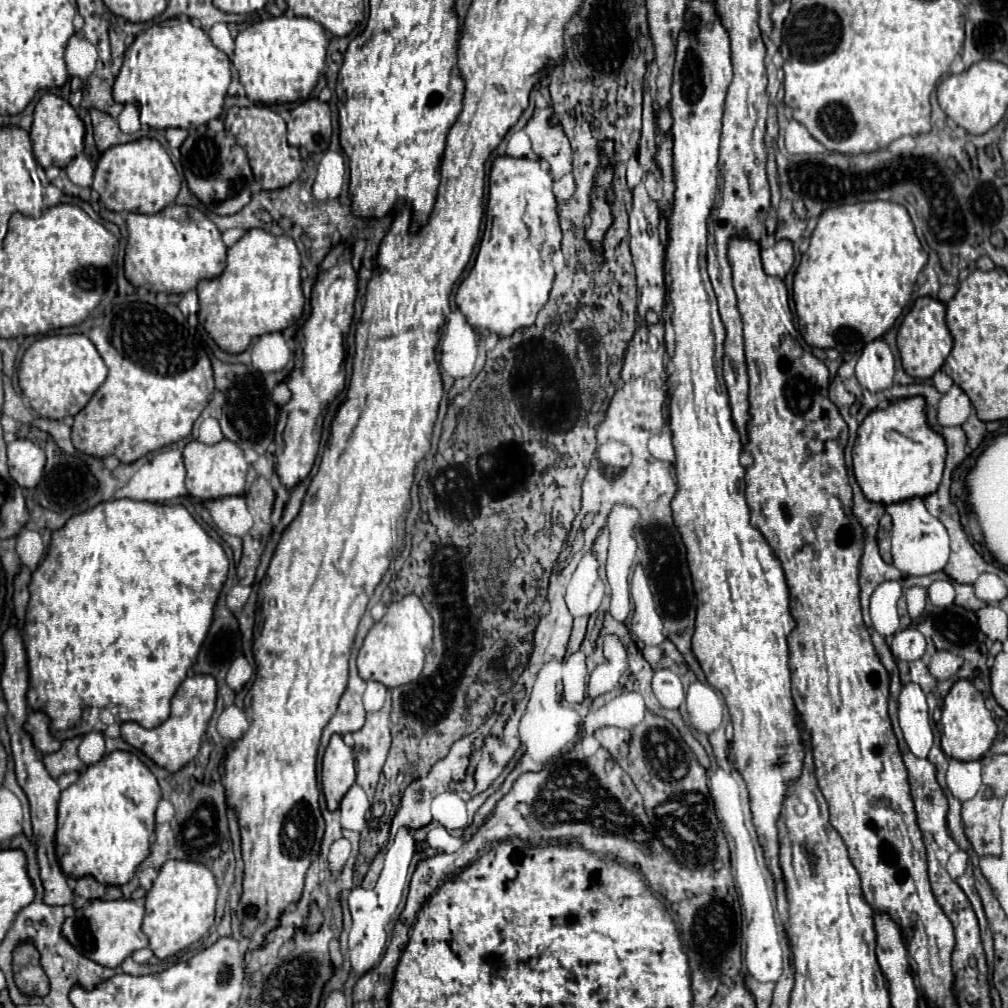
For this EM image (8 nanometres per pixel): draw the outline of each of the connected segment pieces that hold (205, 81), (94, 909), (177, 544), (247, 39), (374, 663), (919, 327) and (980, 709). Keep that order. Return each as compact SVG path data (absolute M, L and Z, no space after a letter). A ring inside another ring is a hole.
M171 18L141 32L131 44L131 48L125 50L121 72L113 85L113 100L119 104L135 104L141 112L141 124L147 124L151 128L189 130L221 116L229 84L231 84L231 62L227 54L215 48L211 38L199 26L193 26L189 20Z
M95 900L87 908L77 908L77 912L65 920L63 934L89 960L95 960L101 966L117 968L127 956L149 944L149 938L141 930L143 914L145 908L135 900Z
M107 500L97 504L93 510L81 512L71 516L63 528L55 530L51 536L49 552L45 560L37 566L29 582L29 606L25 614L23 626L23 642L27 650L29 662L29 690L27 690L27 704L31 710L45 712L51 720L51 734L57 740L67 740L75 736L85 736L89 732L105 732L105 724L99 720L99 714L109 708L115 716L115 722L137 722L143 728L155 728L169 718L169 702L185 680L187 670L193 666L197 652L209 632L213 620L213 606L215 600L227 580L229 560L219 542L215 542L187 512L183 506L167 506L167 504L153 504L153 502L135 502L135 500Z
M299 16L270 17L245 28L235 38L233 66L247 92L247 98L257 104L297 102L305 100L315 88L327 58L325 28L311 18Z
M409 594L389 604L387 614L371 626L357 656L357 670L363 680L381 682L387 688L397 688L419 678L425 662L425 648L433 636L433 620L415 594Z
M931 296L917 298L909 314L903 318L897 332L897 346L901 354L903 368L913 378L929 378L933 376L949 356L953 348L953 338L945 324L945 304Z
M957 680L953 684L949 694L945 696L939 724L943 732L941 734L943 752L949 758L963 760L963 762L981 760L997 736L997 724L995 724L991 712L985 708L981 692L973 686L971 680Z

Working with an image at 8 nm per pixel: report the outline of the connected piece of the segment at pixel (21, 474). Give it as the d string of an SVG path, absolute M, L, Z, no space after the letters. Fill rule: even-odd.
M27 438L7 444L9 474L21 488L35 488L43 476L45 452Z

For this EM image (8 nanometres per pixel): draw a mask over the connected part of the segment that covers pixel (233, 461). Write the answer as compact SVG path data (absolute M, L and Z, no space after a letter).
M225 438L213 446L191 440L183 450L183 458L185 458L185 468L187 468L185 486L193 498L207 502L207 500L217 500L221 496L245 494L245 476L247 476L249 464L241 452L241 448L237 444L233 444L231 440Z

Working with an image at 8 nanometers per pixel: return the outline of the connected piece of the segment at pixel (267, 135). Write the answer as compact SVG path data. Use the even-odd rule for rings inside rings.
M249 106L249 108L231 108L225 118L225 128L235 134L237 142L247 150L255 180L263 190L277 190L291 184L301 172L301 156L295 146L287 142L285 120L267 106Z

